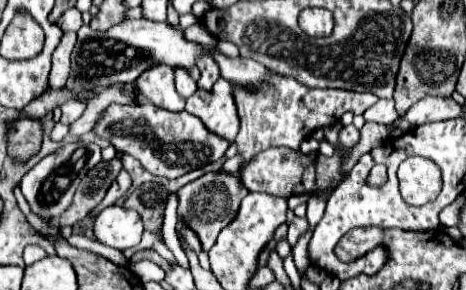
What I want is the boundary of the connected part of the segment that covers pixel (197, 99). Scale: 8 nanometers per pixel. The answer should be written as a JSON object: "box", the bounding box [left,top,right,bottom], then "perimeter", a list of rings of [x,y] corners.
{"box":[186,79,238,141],"perimeter":[[[218,79],[210,91],[198,87],[194,97],[186,99],[186,111],[196,115],[212,133],[234,141],[238,133],[238,113],[232,97],[232,85],[226,79]]]}

